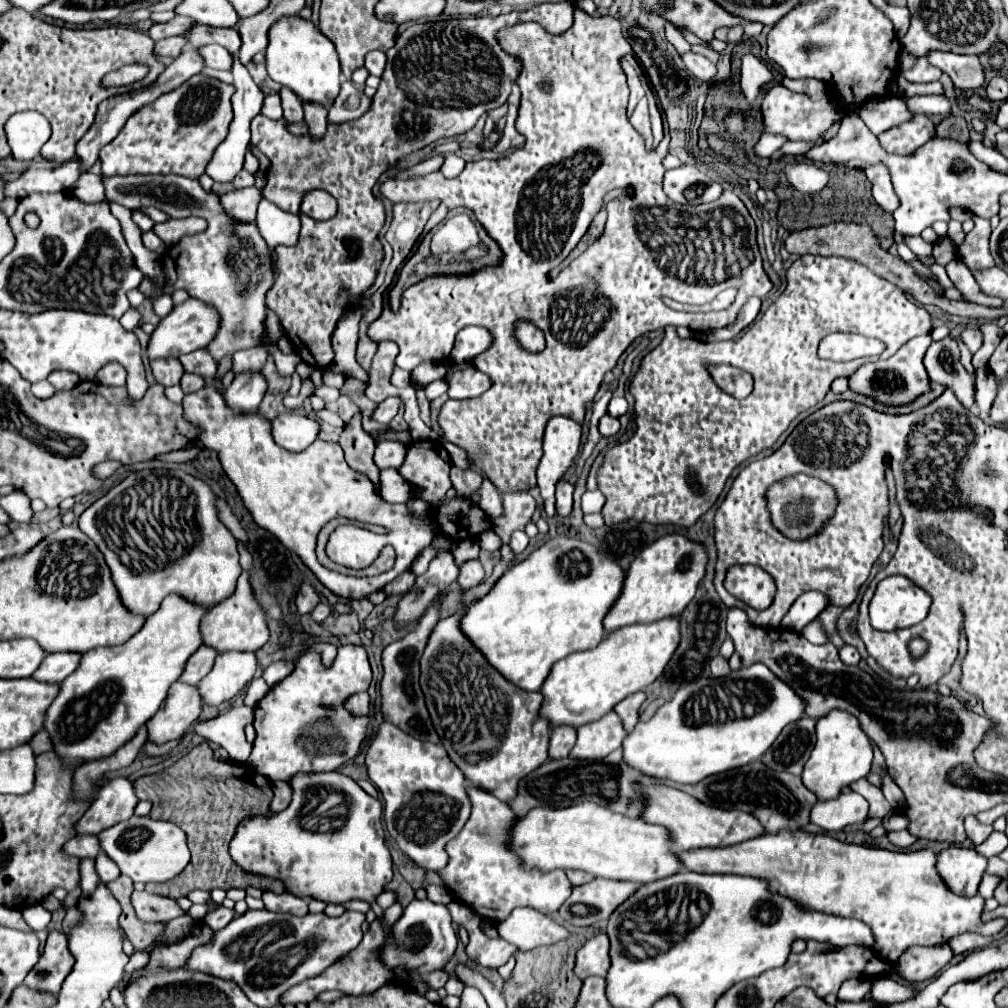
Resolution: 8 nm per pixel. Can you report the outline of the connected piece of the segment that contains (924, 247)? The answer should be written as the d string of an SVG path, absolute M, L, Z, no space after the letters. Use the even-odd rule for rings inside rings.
M911 236L911 238L905 238L905 240L907 240L907 246L909 246L917 256L925 256L925 258L931 256L931 244L927 244L921 236Z

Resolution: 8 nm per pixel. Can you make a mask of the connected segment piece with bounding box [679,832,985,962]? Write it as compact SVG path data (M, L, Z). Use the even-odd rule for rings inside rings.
M779 832L727 848L681 852L679 858L693 872L739 874L765 880L771 894L791 898L805 910L857 918L871 928L875 952L887 962L895 962L909 946L945 944L965 930L981 928L979 916L985 900L979 894L963 898L949 892L937 876L937 856L931 850L905 854L847 844L827 834Z

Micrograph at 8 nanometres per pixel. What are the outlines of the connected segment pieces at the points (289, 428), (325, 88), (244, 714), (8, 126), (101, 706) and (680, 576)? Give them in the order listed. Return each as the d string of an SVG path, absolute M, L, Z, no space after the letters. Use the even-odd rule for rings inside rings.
M281 414L271 422L271 434L277 446L289 452L305 450L319 432L319 424L315 418L299 416L299 414Z
M283 16L269 30L267 46L267 72L277 82L293 90L301 100L333 104L339 94L341 68L333 42L321 30L301 16Z
M233 706L229 712L219 714L213 720L197 722L195 732L205 740L223 746L229 752L229 758L235 762L247 762L251 754L251 744L245 740L245 726L253 722L251 706Z
M24 111L13 114L5 124L5 132L13 157L16 151L33 151L34 147L42 147L51 136L51 126L45 116L37 111Z
M171 594L161 602L161 608L145 620L143 628L129 642L121 646L93 648L81 656L75 672L71 672L59 684L59 694L43 718L43 730L49 734L53 752L61 760L63 768L75 768L99 758L107 758L137 734L141 724L145 724L145 720L157 712L167 696L169 686L181 676L187 658L201 646L199 620L205 612L205 608L193 606L185 598Z
M679 534L663 536L649 544L645 550L641 550L641 554L627 570L619 598L613 602L613 606L603 618L605 632L613 632L631 624L657 622L667 616L679 616L693 598L693 592L697 590L697 584L705 574L705 564L705 548Z

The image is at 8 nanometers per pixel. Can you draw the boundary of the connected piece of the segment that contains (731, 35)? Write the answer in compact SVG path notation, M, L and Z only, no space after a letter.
M733 26L733 28L719 28L719 30L715 32L715 38L737 44L737 42L741 42L741 38L743 38L743 28L741 28L741 26Z

